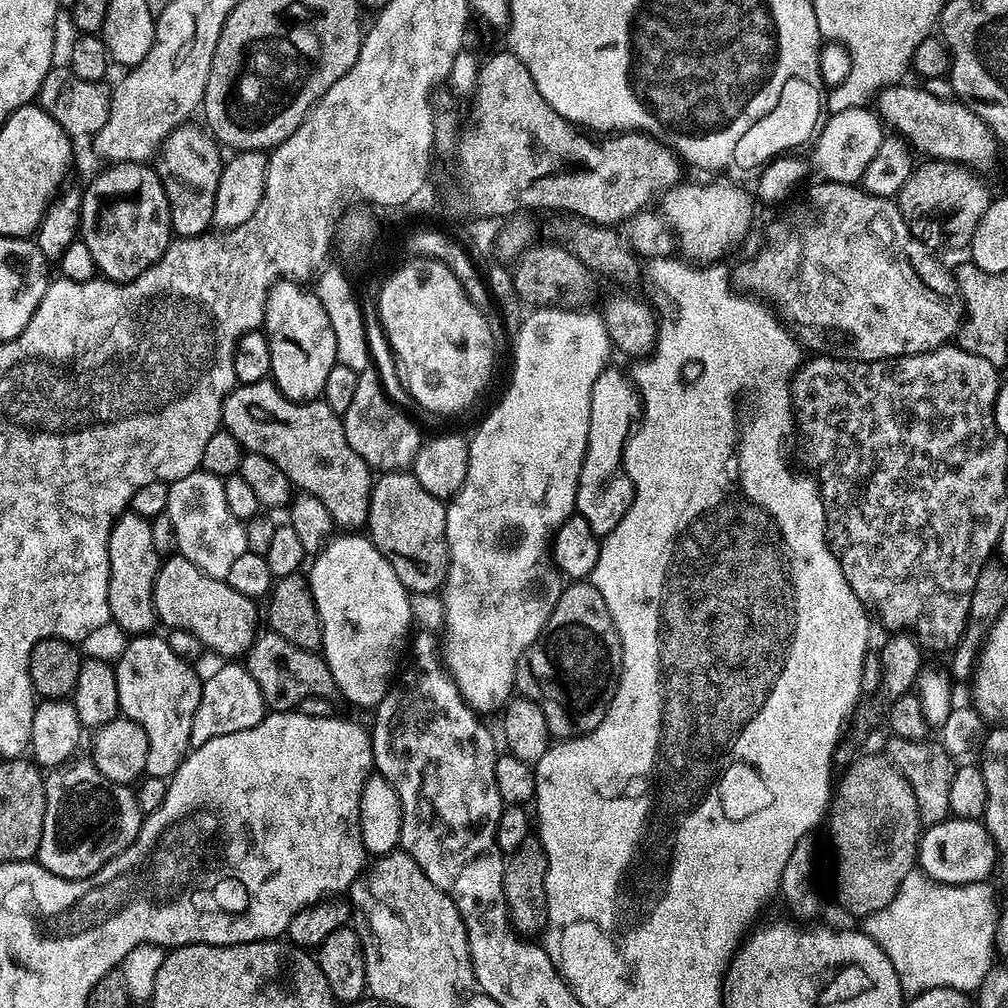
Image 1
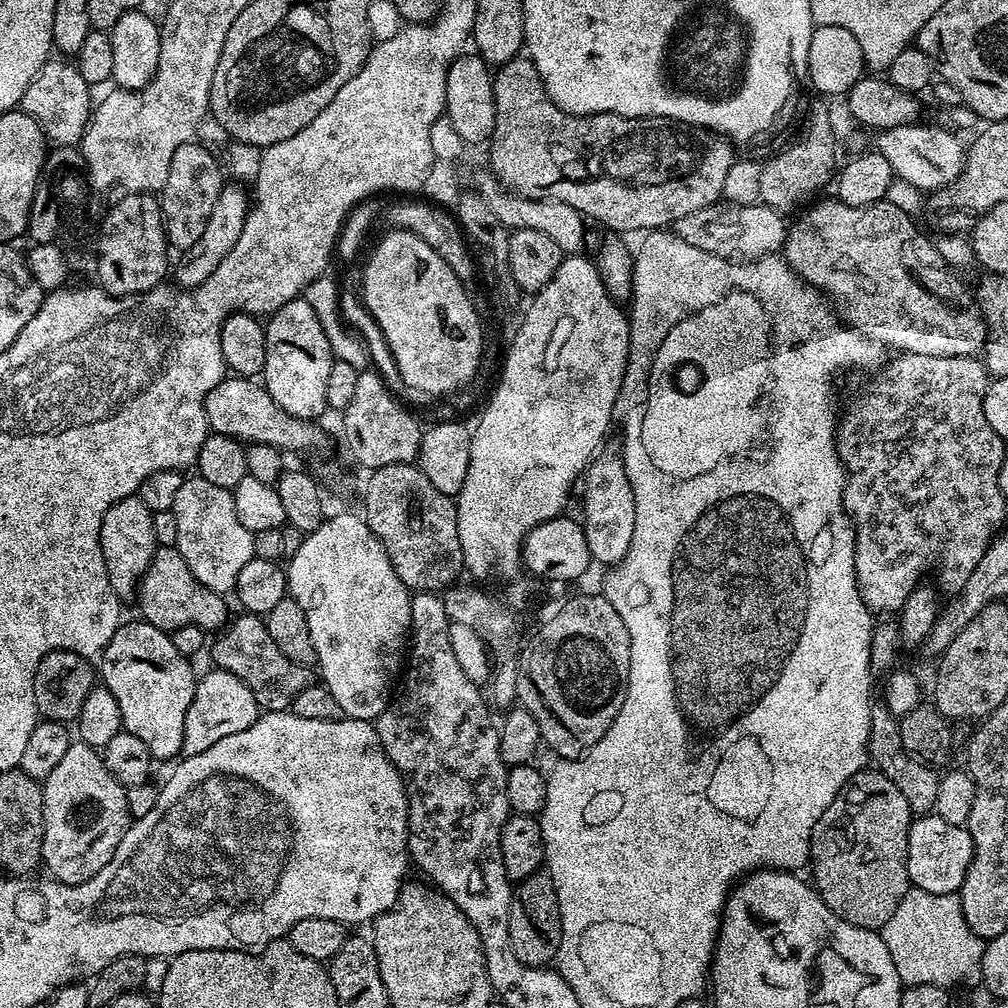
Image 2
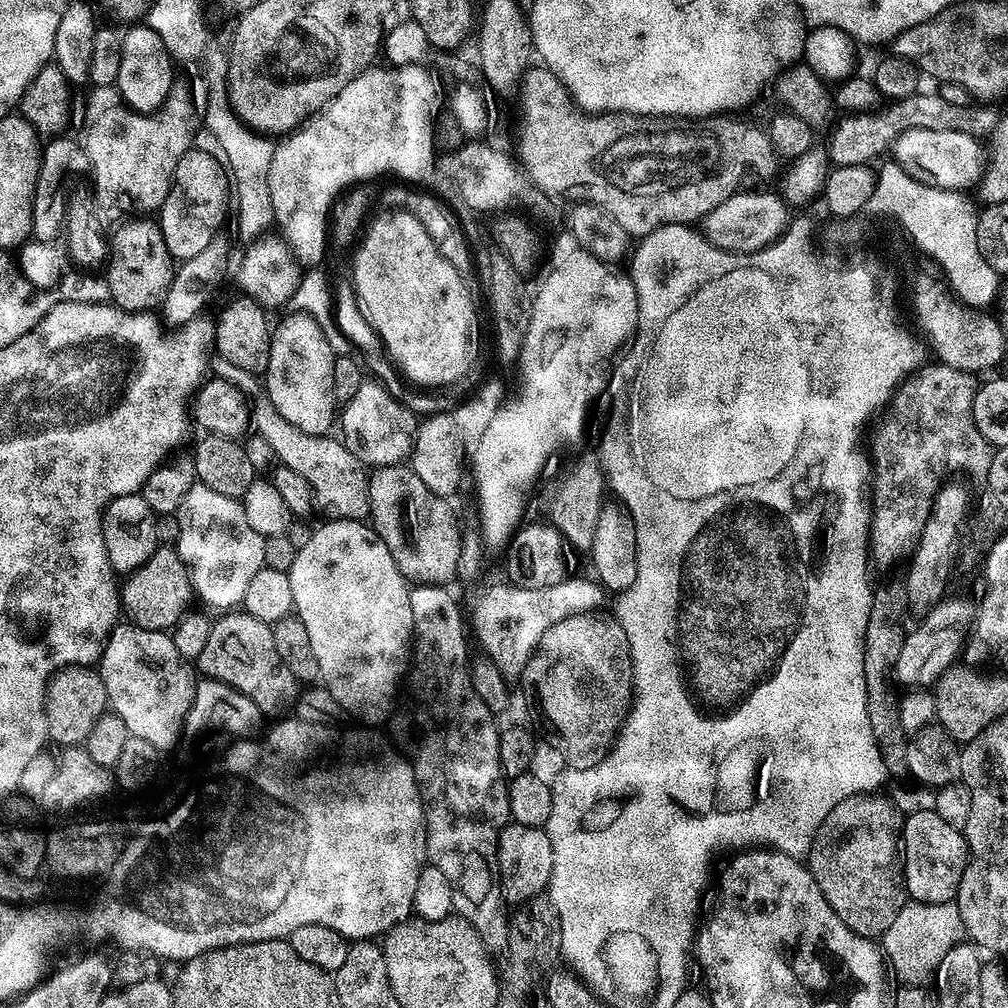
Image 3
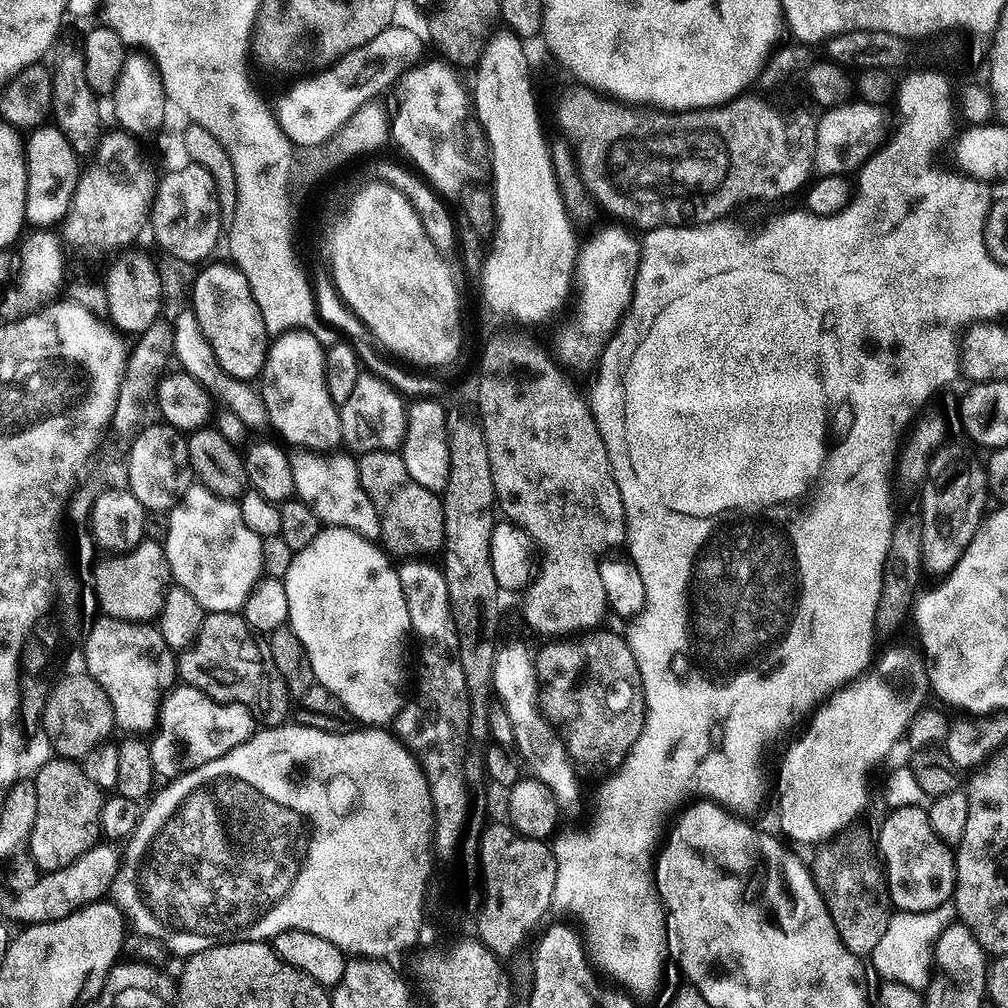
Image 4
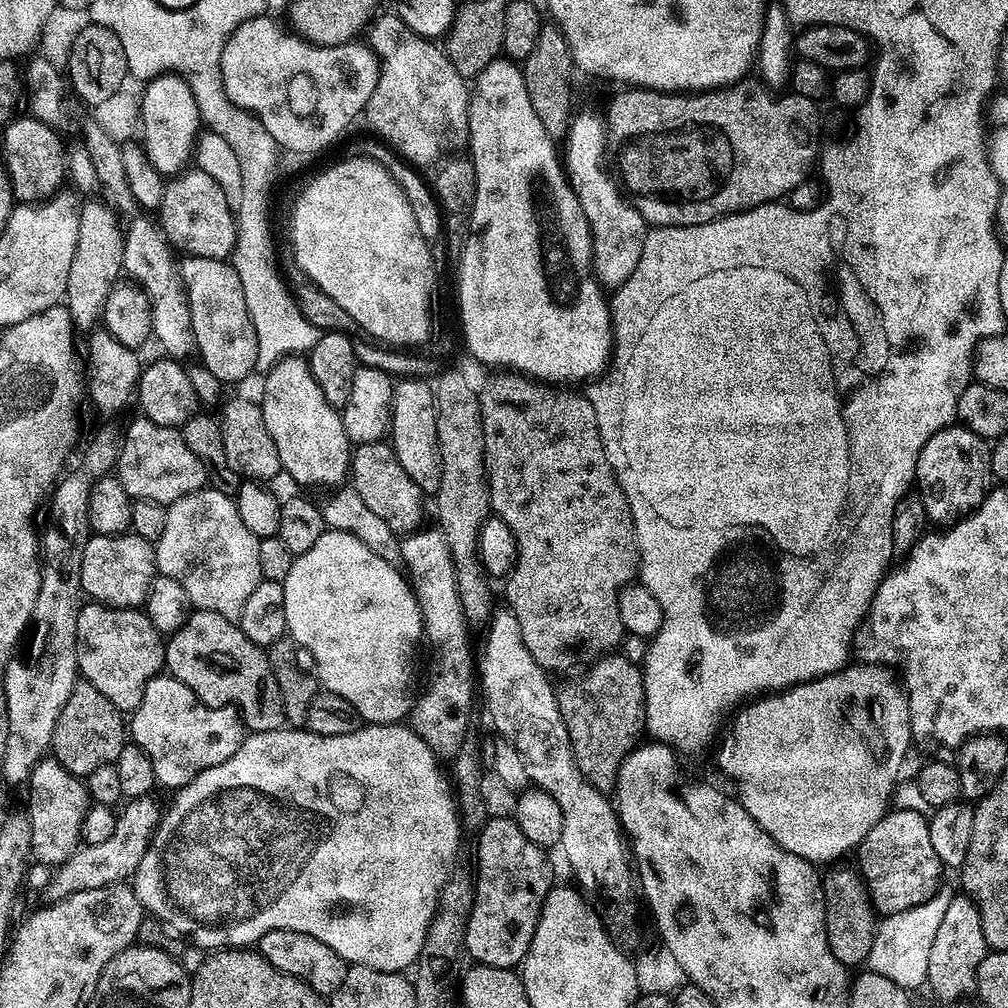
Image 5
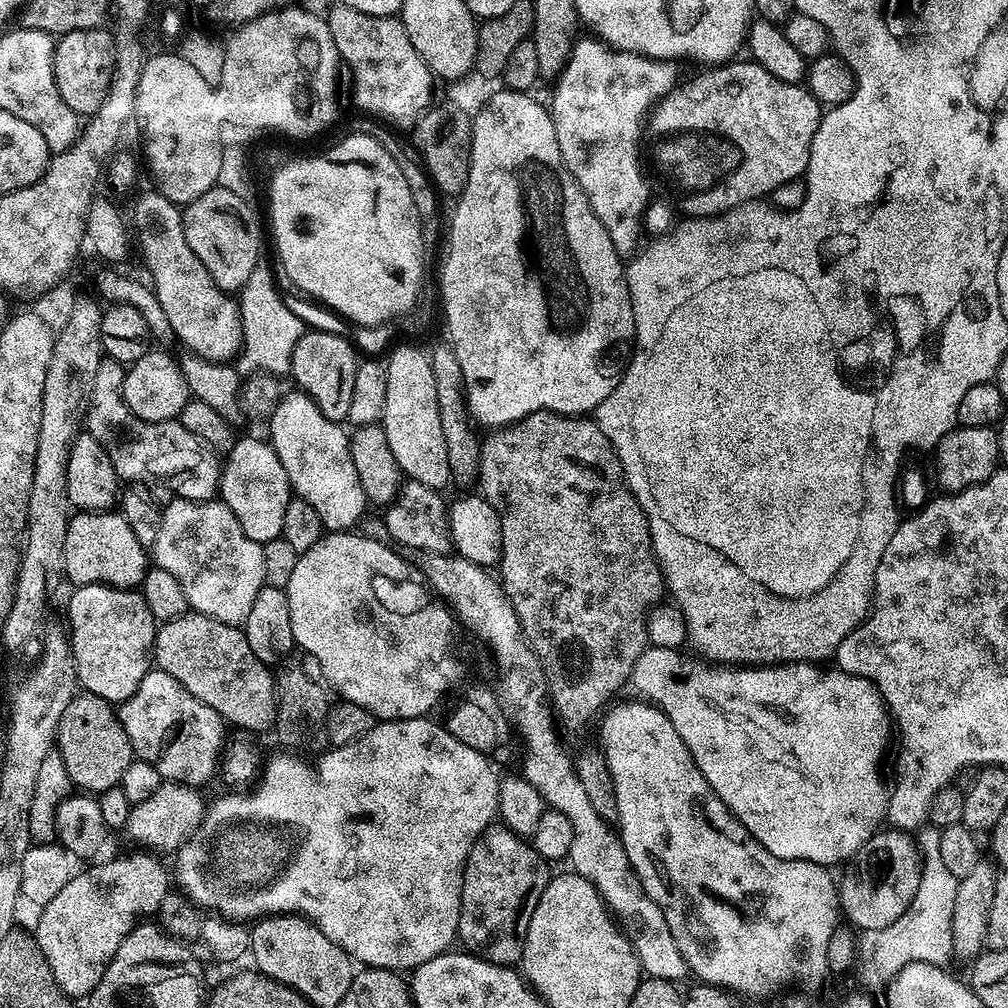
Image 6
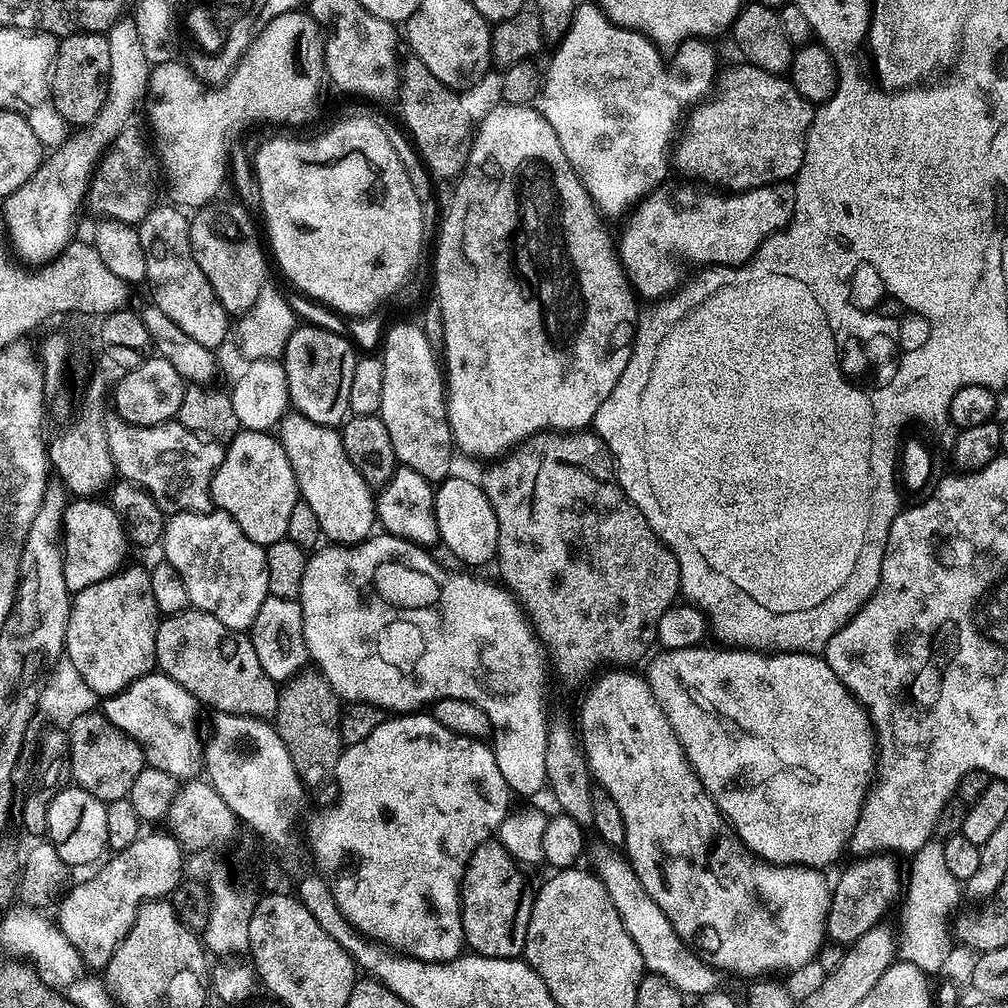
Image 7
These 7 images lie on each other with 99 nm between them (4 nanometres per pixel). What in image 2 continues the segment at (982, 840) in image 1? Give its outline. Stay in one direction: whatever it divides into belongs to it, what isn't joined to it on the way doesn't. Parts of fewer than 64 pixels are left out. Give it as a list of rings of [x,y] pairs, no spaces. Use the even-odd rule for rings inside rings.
[[[929,814],[916,816],[908,831],[908,878],[913,888],[921,888],[930,894],[946,894],[951,896],[959,893],[966,872],[972,861],[972,839],[967,827],[946,822],[941,816]]]

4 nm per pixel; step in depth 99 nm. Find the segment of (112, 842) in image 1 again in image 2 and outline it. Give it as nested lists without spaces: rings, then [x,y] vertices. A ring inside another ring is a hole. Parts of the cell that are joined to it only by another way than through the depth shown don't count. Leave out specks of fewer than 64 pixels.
[[[81,740],[71,741],[54,770],[43,779],[42,864],[57,883],[80,885],[110,862],[132,817],[124,785],[110,774],[103,755]]]

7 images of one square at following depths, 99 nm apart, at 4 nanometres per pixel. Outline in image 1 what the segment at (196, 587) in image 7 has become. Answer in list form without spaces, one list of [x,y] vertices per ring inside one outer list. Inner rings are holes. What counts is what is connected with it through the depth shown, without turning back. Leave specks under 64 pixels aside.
[[[197,470],[186,474],[186,478],[178,478],[168,484],[168,506],[166,514],[170,518],[170,526],[176,535],[176,552],[187,558],[198,570],[202,570],[210,578],[225,579],[230,566],[242,554],[248,551],[244,524],[234,514],[230,514],[230,508],[226,506],[226,492],[224,480],[219,476],[203,470]]]

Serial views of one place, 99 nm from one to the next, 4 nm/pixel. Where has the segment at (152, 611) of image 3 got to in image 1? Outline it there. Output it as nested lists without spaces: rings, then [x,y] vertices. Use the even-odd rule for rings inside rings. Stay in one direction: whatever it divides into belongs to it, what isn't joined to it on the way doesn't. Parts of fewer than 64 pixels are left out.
[[[179,554],[169,555],[161,563],[160,569],[156,572],[152,597],[154,598],[154,610],[156,611],[157,621],[161,625],[165,624],[165,629],[181,628],[187,632],[192,632],[193,635],[198,637],[201,645],[207,651],[209,648],[210,651],[224,656],[220,658],[243,657],[247,653],[248,647],[252,645],[252,641],[258,635],[256,608],[252,605],[255,604],[253,597],[238,594],[238,590],[234,590],[229,586],[227,579],[210,578],[205,572],[193,566],[186,557]]]

